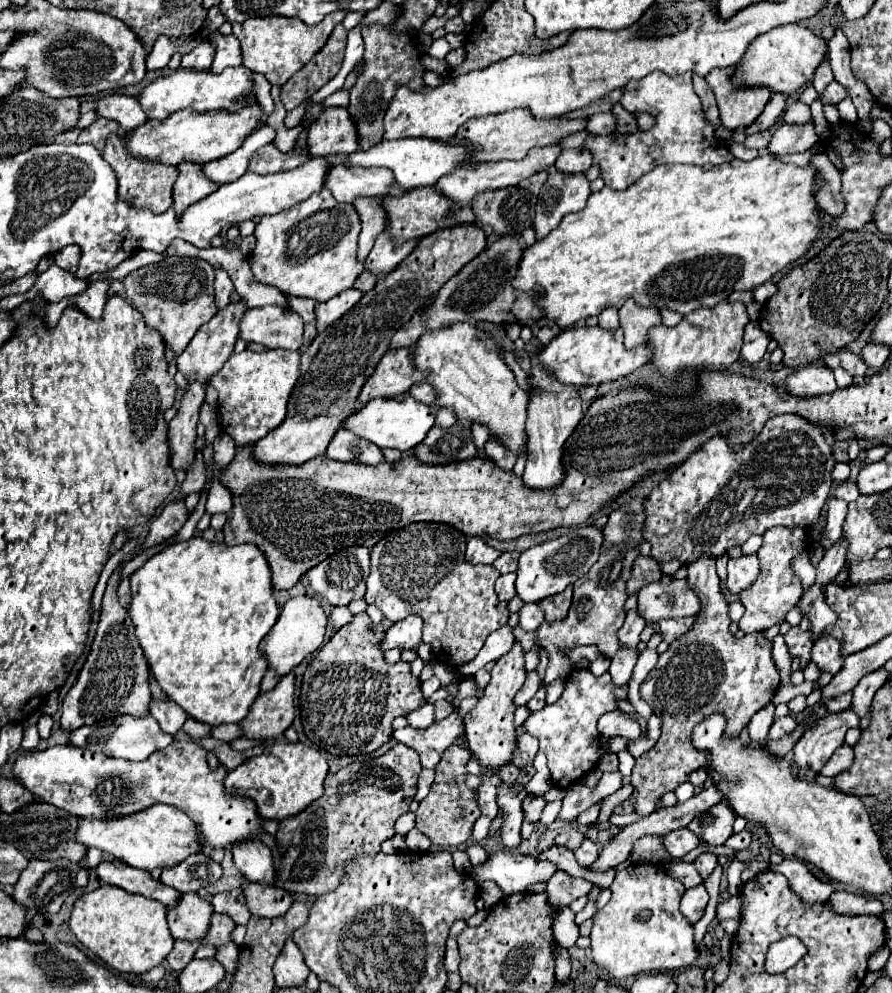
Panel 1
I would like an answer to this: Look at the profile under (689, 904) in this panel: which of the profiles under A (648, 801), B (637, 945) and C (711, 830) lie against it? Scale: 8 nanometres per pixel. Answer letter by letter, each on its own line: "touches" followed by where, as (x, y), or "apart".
A: apart
B: touches (681, 910)
C: apart

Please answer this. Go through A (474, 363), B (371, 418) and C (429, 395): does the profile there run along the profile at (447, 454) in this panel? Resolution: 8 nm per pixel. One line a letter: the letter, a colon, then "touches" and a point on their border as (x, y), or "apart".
A: touches (465, 420)
B: touches (421, 440)
C: apart

